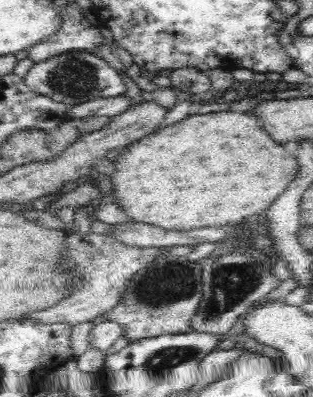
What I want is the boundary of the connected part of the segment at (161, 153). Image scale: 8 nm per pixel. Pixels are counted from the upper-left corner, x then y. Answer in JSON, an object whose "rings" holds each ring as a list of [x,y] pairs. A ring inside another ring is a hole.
{"rings":[[[192,111],[190,116],[179,120],[179,123],[160,128],[157,132],[153,132],[139,139],[139,141],[131,143],[126,148],[127,151],[121,153],[117,157],[117,161],[113,163],[115,173],[110,176],[113,184],[113,198],[117,199],[116,205],[132,221],[161,227],[165,231],[193,231],[193,229],[203,229],[203,227],[221,227],[221,225],[235,225],[244,222],[243,219],[245,217],[251,217],[253,213],[267,209],[269,203],[273,203],[285,191],[289,181],[293,181],[297,177],[295,175],[297,173],[297,161],[285,151],[285,145],[273,143],[271,137],[257,123],[257,119],[253,115],[245,115],[245,113],[209,113],[209,115],[199,115]]]}

